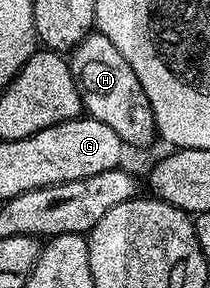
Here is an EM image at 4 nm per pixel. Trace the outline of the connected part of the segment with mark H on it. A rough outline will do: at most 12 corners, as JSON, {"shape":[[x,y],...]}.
{"shape":[[92,32],[69,55],[89,117],[127,147],[155,141],[132,64]]}

